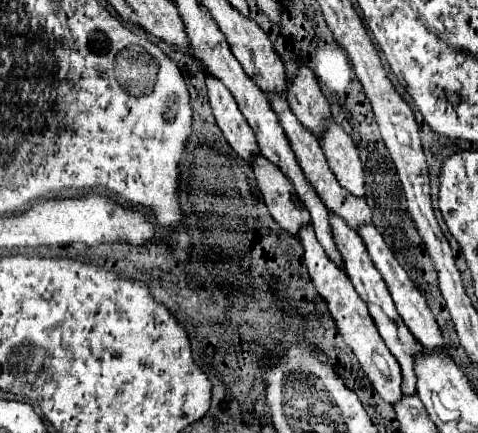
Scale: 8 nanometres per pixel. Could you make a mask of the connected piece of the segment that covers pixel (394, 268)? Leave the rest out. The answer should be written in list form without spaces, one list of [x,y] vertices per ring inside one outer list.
[[[370,223],[370,225],[362,225],[362,229],[358,229],[358,235],[362,237],[362,241],[364,241],[364,245],[366,245],[366,249],[368,249],[370,257],[372,257],[372,261],[374,261],[374,265],[376,265],[376,269],[380,271],[382,279],[386,281],[388,291],[390,291],[390,295],[392,295],[392,299],[394,299],[394,305],[396,305],[400,317],[404,319],[406,327],[412,331],[412,335],[414,335],[424,347],[428,347],[428,349],[444,347],[444,339],[442,339],[442,335],[440,335],[440,329],[438,329],[438,325],[436,325],[436,321],[434,321],[432,311],[430,311],[428,305],[426,305],[426,299],[420,295],[420,291],[416,289],[416,285],[412,283],[412,279],[408,277],[408,273],[406,273],[406,271],[402,269],[402,265],[396,261],[392,249],[386,245],[386,241],[384,241],[384,237],[378,233],[378,229],[376,229],[372,223]]]

